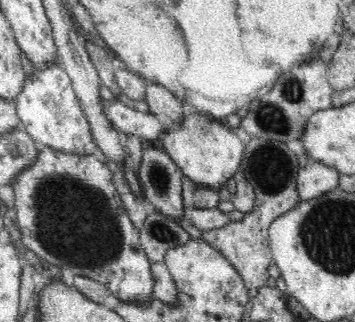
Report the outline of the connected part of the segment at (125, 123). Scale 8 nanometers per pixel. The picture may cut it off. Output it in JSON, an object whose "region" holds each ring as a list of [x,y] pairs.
{"region":[[[103,100],[101,102],[105,117],[118,131],[140,136],[142,139],[160,140],[160,132],[164,130],[156,115],[144,113],[126,106],[120,100]]]}

